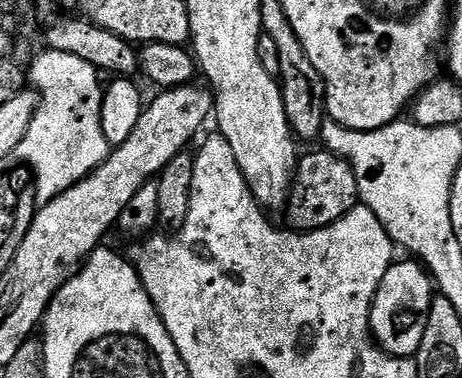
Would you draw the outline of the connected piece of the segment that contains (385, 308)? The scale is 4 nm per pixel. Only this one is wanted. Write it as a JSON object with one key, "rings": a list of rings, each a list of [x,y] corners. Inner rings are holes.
{"rings":[[[417,260],[406,261],[410,262],[395,261],[394,265],[388,268],[388,272],[384,272],[384,280],[380,280],[380,288],[370,309],[370,332],[374,341],[395,358],[414,358],[417,355],[420,340],[424,340],[424,328],[428,324],[430,305],[436,296],[436,286],[429,270]]]}

